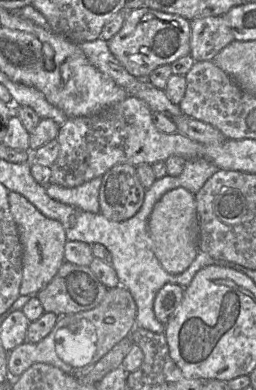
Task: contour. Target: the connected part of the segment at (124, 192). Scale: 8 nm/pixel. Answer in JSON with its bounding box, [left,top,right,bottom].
[99,164,145,221]

